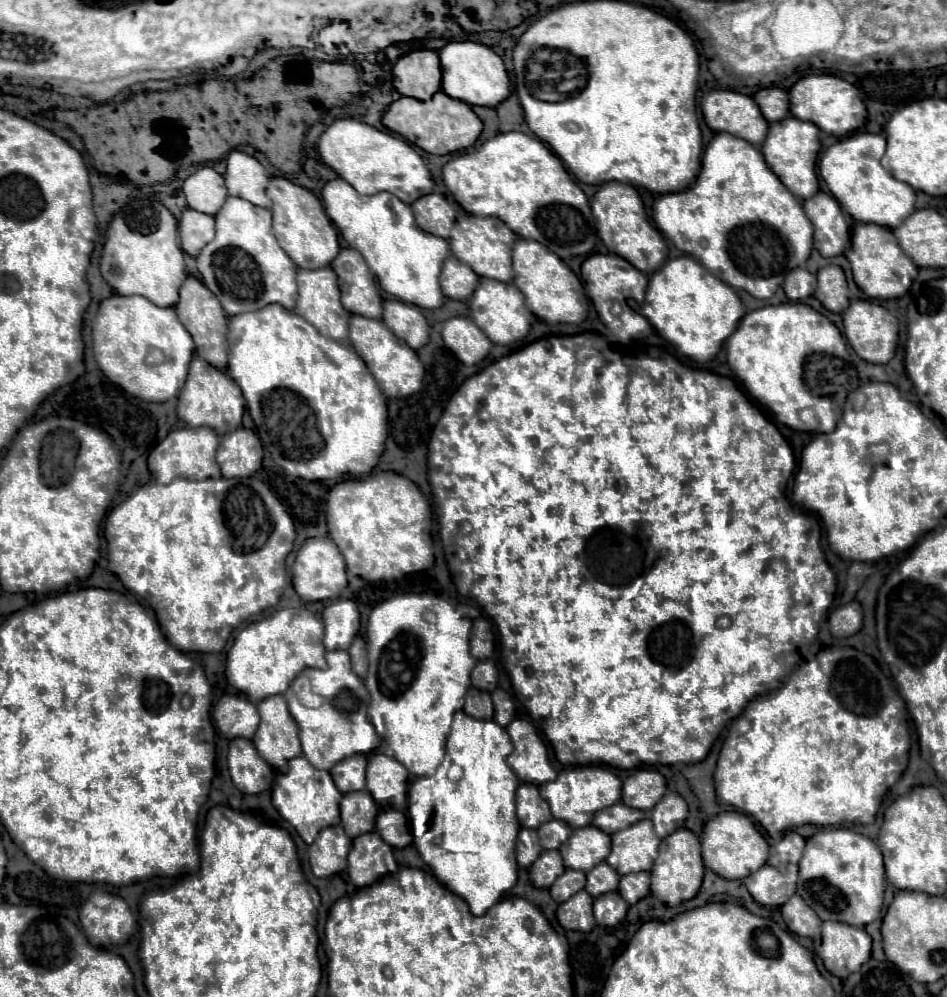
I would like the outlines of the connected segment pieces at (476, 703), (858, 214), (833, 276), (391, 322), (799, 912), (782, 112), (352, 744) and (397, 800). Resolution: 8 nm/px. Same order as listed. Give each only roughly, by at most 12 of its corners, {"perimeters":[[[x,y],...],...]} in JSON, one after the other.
{"perimeters":[[[467,692],[463,712],[479,720],[493,718],[489,692]],[[885,138],[829,146],[819,174],[859,222],[899,226],[915,190],[883,166]],[[839,266],[817,272],[817,300],[835,314],[849,306]],[[385,300],[383,322],[399,340],[419,350],[429,340],[421,310]],[[791,896],[781,914],[791,932],[807,938],[821,936],[821,918]],[[781,88],[753,96],[769,122],[789,116],[789,96]],[[345,650],[285,692],[317,770],[379,746]],[[385,754],[369,758],[367,790],[375,802],[407,808],[409,772]]]}

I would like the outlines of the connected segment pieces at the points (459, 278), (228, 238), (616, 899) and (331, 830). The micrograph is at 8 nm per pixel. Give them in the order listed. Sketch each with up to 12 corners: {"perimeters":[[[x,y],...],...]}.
{"perimeters":[[[455,256],[445,260],[443,294],[467,300],[479,276]],[[229,196],[197,256],[235,316],[293,310],[297,266],[271,212]],[[619,892],[593,900],[599,926],[617,926],[625,918],[629,904]],[[341,826],[319,832],[309,846],[317,878],[347,868],[351,838]]]}

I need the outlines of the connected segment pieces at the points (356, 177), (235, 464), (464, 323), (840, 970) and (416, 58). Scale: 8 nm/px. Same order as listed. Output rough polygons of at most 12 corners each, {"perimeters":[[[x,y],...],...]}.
{"perimeters":[[[353,118],[319,136],[321,160],[361,194],[433,192],[407,140]],[[253,430],[221,438],[223,478],[261,468],[263,446]],[[467,316],[443,324],[445,346],[465,364],[481,362],[491,340]],[[823,922],[819,956],[837,978],[871,958],[863,928]],[[415,50],[393,66],[401,96],[429,100],[441,90],[439,56]]]}

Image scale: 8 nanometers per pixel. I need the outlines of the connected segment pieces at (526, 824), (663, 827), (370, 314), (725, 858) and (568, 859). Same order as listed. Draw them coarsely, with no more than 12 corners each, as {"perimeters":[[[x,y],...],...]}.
{"perimeters":[[[535,784],[517,790],[517,818],[523,828],[551,820],[549,804]],[[667,792],[649,812],[657,836],[665,838],[683,826],[687,802]],[[343,248],[331,262],[341,304],[381,318],[383,300],[363,256]],[[735,810],[705,824],[705,868],[727,880],[757,872],[769,844]],[[573,830],[559,848],[563,864],[589,872],[611,852],[609,834]]]}

